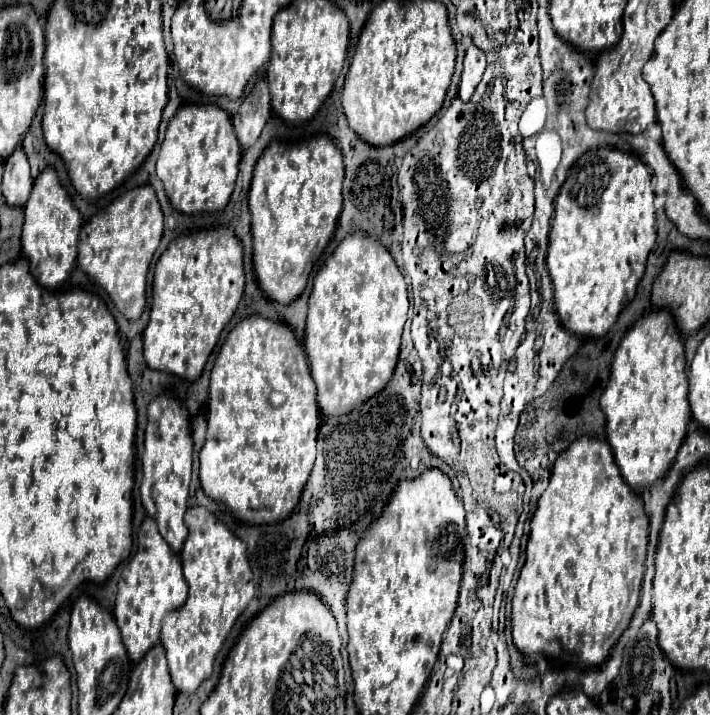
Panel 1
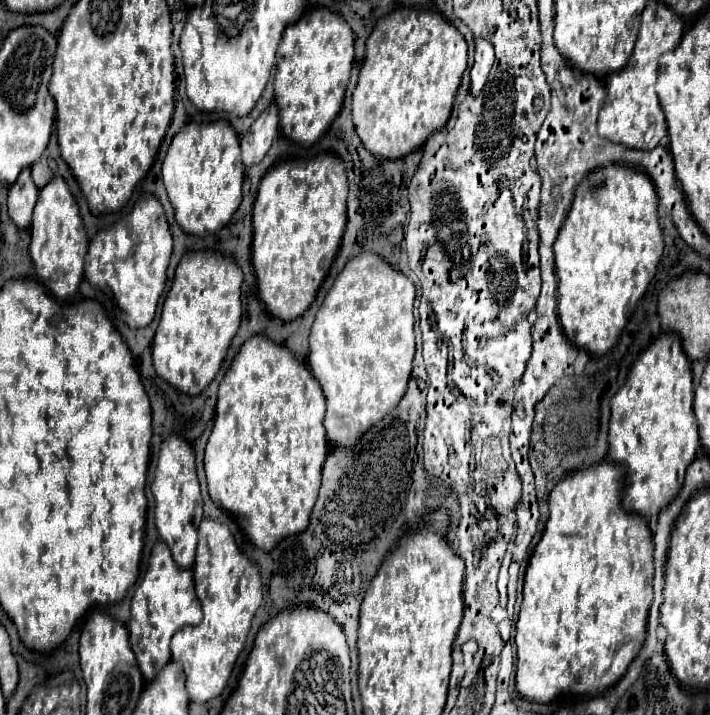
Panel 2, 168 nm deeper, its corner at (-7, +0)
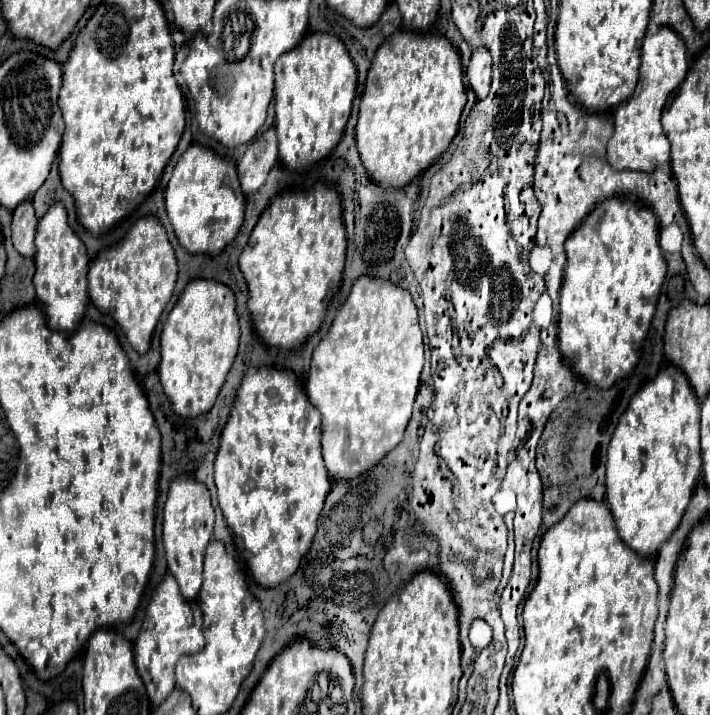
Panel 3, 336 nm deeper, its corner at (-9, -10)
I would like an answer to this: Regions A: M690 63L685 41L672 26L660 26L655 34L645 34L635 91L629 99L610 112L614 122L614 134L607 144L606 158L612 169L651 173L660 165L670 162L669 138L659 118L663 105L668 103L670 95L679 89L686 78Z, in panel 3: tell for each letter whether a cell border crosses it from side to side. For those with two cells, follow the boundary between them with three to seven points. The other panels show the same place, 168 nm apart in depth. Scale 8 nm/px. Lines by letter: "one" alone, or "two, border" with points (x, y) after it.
A: one

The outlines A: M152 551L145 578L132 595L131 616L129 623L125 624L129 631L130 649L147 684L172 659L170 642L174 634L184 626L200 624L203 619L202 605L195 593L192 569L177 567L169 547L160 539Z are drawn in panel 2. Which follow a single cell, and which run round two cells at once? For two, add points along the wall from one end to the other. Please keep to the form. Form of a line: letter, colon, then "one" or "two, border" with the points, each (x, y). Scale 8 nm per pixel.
A: one

